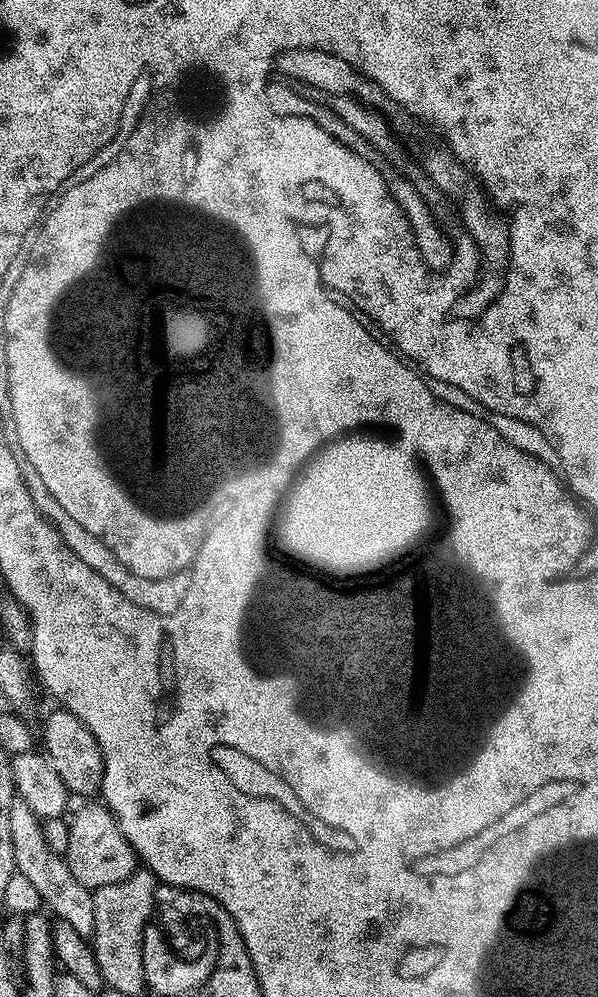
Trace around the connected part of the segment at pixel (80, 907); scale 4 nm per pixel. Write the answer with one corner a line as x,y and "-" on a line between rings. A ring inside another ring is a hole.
19,798
13,799
9,809
10,842
14,848
16,871
26,874
30,882
37,888
41,901
52,907
52,916
65,920
78,930
78,934
91,937
94,930
94,902
93,893
80,885
68,869
68,862
64,856
54,854
50,846
46,846
46,838
42,838
42,821

